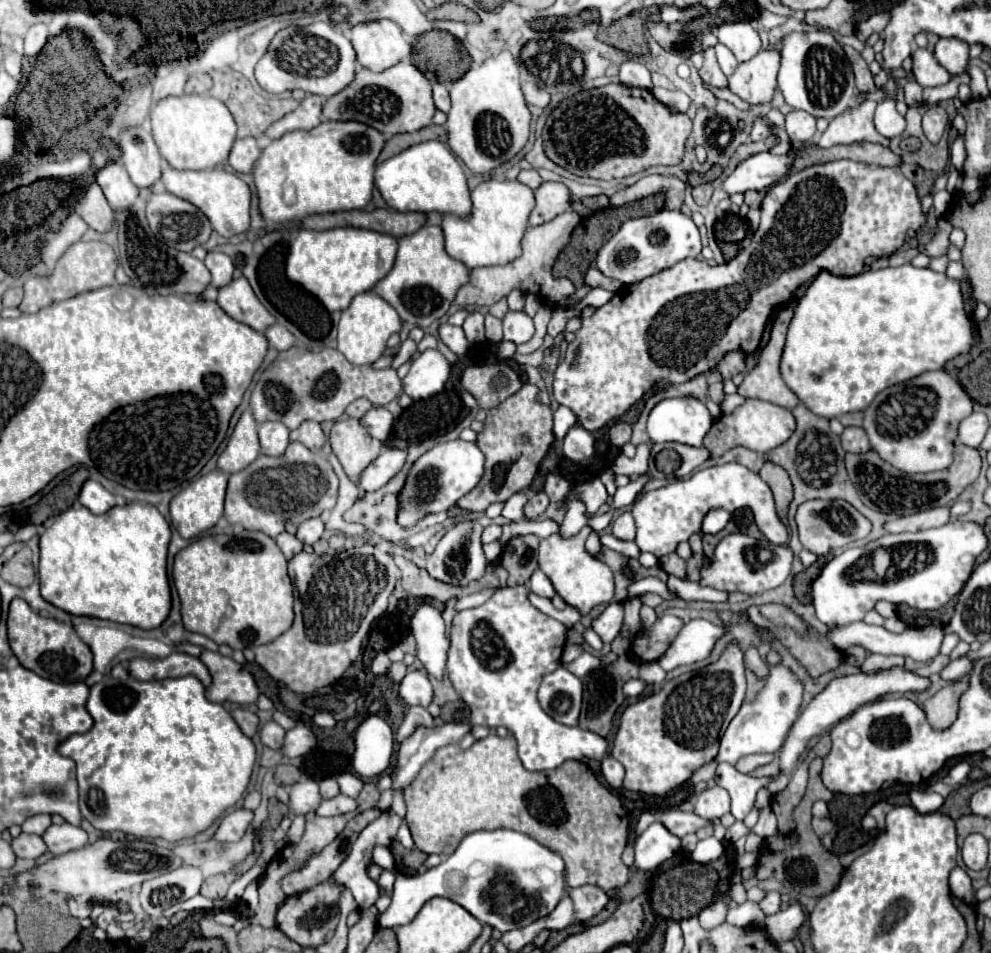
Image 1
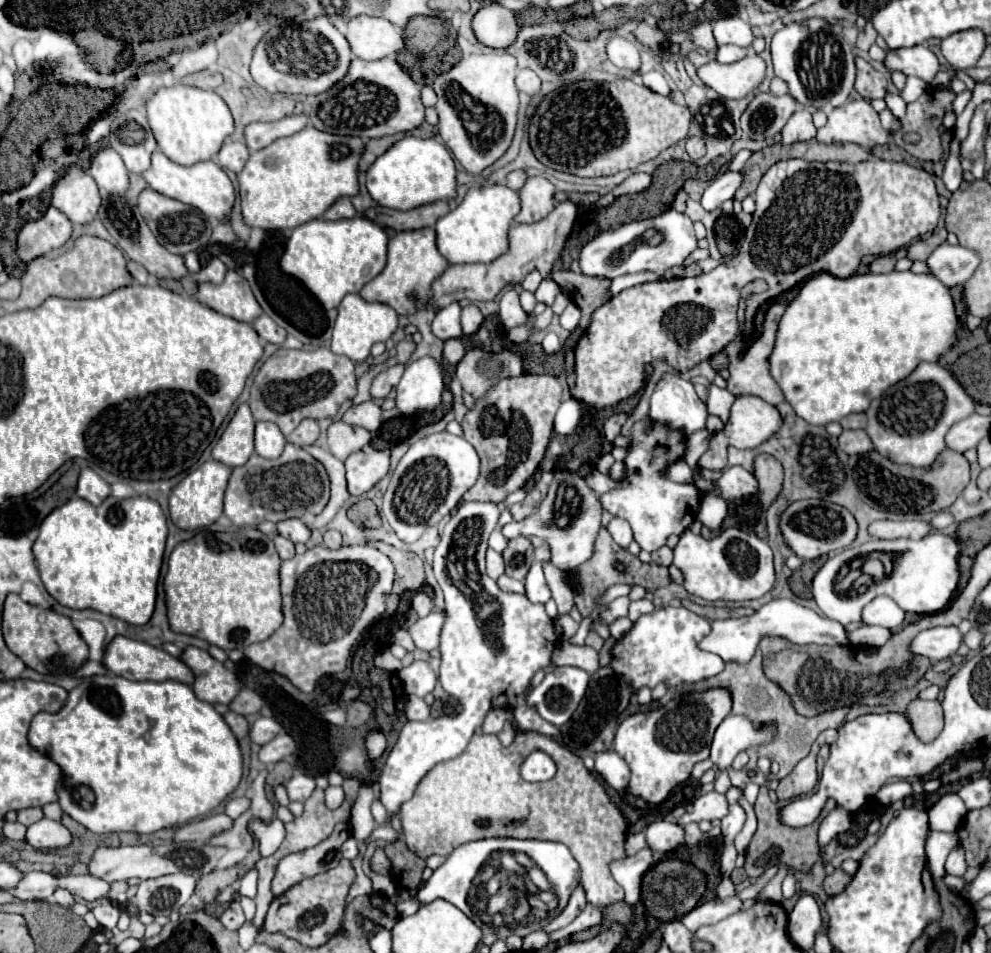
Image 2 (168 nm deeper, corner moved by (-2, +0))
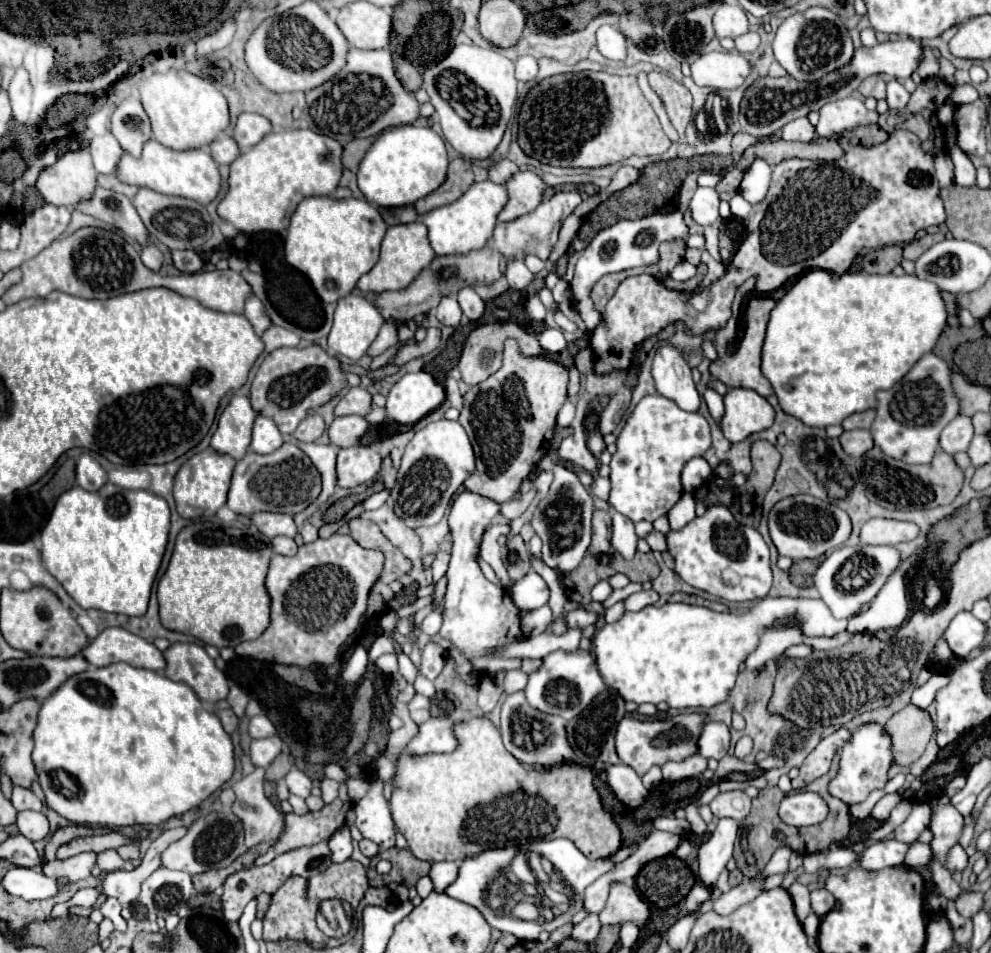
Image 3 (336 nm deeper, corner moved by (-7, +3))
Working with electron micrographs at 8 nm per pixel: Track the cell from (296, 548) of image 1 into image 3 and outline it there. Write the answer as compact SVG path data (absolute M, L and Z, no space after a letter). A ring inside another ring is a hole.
M274 537L272 539L272 549L278 555L294 555L298 547L296 547L292 537Z

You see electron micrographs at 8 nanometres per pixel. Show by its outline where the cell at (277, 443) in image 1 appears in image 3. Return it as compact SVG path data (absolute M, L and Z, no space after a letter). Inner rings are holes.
M258 415L254 421L254 429L252 429L250 449L254 453L272 453L282 443L284 443L284 437L280 435L276 423L272 423L272 419L268 419L264 415Z

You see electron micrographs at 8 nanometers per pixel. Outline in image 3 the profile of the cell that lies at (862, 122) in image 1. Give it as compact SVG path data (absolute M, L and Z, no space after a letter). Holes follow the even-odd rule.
M846 97L834 103L826 103L820 107L820 121L816 125L816 133L820 137L832 137L834 133L852 131L858 125L878 123L878 113L868 111L864 101L856 97Z

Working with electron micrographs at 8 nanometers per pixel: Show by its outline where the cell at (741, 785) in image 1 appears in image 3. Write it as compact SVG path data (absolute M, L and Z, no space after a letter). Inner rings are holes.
M720 819L716 831L698 849L698 879L704 887L716 887L718 875L732 859L734 841L738 837L738 823L734 819Z

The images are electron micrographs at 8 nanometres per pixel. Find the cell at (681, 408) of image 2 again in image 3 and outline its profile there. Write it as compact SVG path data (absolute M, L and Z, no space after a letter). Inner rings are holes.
M674 345L658 347L652 363L652 377L660 395L672 399L684 411L698 411L700 395L694 387L690 365L680 349Z

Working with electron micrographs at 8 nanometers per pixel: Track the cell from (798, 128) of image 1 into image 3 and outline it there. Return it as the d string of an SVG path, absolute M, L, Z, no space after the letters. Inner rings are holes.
M806 117L790 121L782 131L784 131L784 135L782 135L784 141L804 141L804 143L808 143L814 137L814 127L808 123Z

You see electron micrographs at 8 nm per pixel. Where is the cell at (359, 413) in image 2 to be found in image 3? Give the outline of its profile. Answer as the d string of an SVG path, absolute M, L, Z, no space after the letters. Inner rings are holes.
M350 387L348 393L338 401L334 415L366 415L372 405L372 395L362 387Z

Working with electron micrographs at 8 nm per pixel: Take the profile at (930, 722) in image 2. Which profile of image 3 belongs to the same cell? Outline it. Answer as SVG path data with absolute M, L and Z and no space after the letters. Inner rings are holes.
M906 705L884 723L884 731L892 741L892 765L912 765L926 749L934 723L928 711Z

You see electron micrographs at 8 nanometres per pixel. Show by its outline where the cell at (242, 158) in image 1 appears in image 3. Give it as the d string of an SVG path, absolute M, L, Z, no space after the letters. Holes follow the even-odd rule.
M222 135L218 139L214 139L210 145L210 155L216 163L222 163L222 165L230 165L232 159L236 159L236 155L240 155L240 149L236 147L236 141L228 135Z

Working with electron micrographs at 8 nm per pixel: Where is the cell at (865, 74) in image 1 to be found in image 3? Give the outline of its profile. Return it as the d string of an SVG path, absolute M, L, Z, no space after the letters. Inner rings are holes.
M872 75L868 79L864 79L864 83L860 83L858 91L864 97L874 97L874 99L884 99L886 97L886 81L882 75Z

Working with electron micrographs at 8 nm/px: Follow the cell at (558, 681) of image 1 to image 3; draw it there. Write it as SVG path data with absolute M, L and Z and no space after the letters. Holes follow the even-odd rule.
M552 651L546 657L542 657L542 665L528 675L528 685L524 689L526 699L532 707L550 713L560 715L564 719L574 719L580 715L592 701L606 689L604 681L600 679L600 673L596 671L594 659L590 651Z

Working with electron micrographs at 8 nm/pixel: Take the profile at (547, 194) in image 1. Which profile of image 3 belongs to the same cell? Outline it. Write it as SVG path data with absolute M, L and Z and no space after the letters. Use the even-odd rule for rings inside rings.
M534 171L514 173L504 183L504 187L508 191L508 201L502 207L502 211L498 213L498 221L512 221L520 215L526 215L526 213L534 211L542 201L544 183Z

